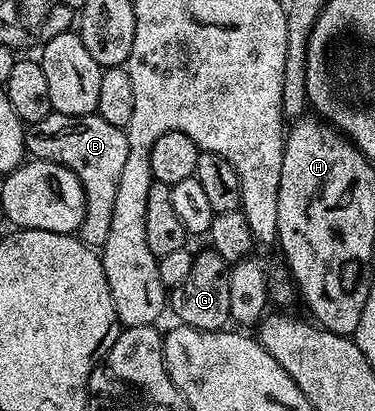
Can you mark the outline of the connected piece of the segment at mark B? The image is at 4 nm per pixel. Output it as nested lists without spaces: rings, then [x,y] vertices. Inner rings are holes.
[[[52,112],[46,119],[25,128],[24,147],[33,158],[65,165],[74,171],[74,175],[78,175],[78,183],[82,183],[82,191],[86,195],[86,215],[80,224],[78,236],[86,245],[104,245],[114,216],[118,179],[126,163],[127,132],[95,115],[71,117]]]

